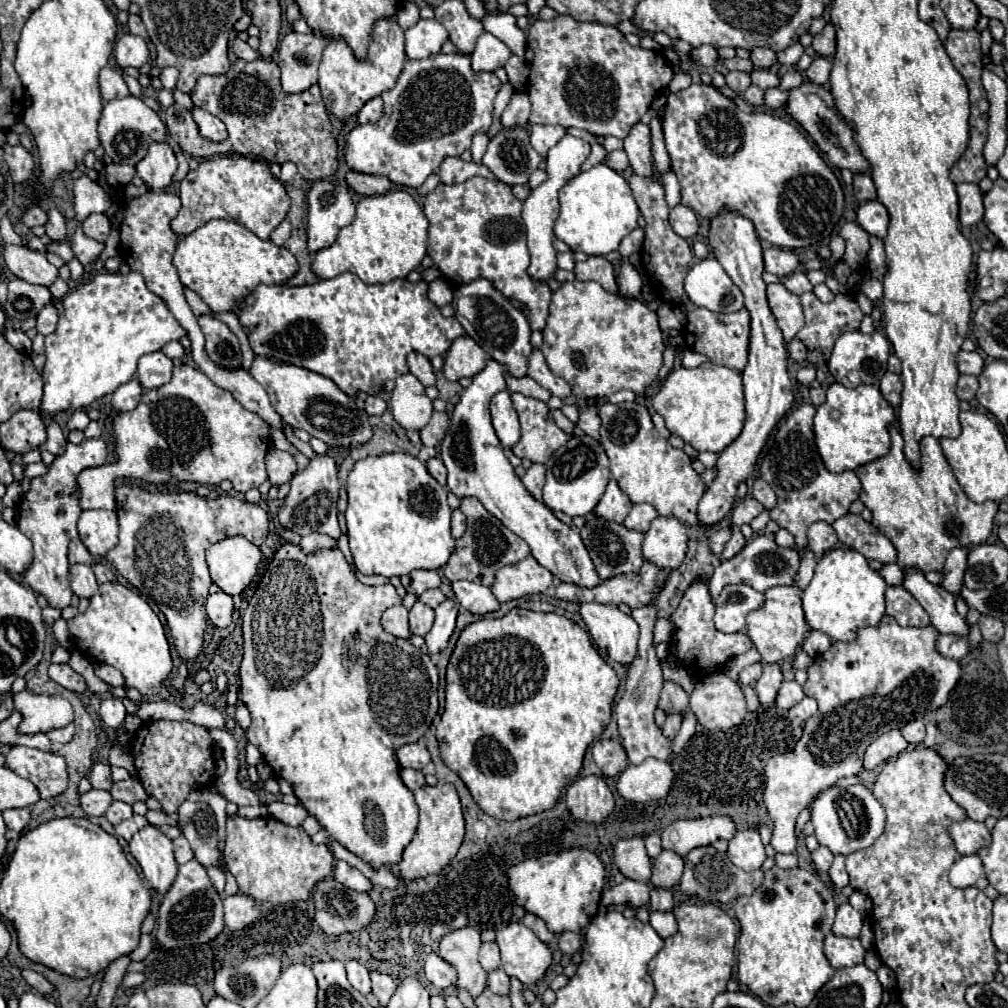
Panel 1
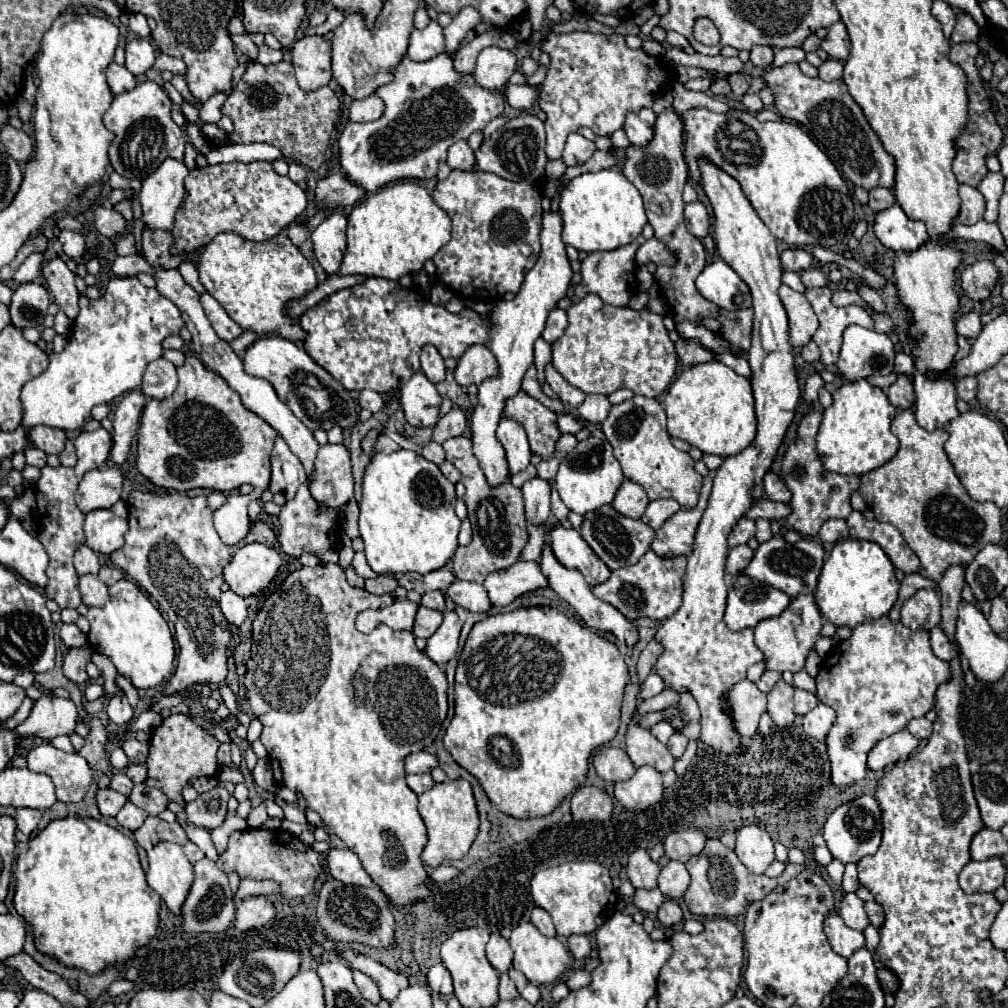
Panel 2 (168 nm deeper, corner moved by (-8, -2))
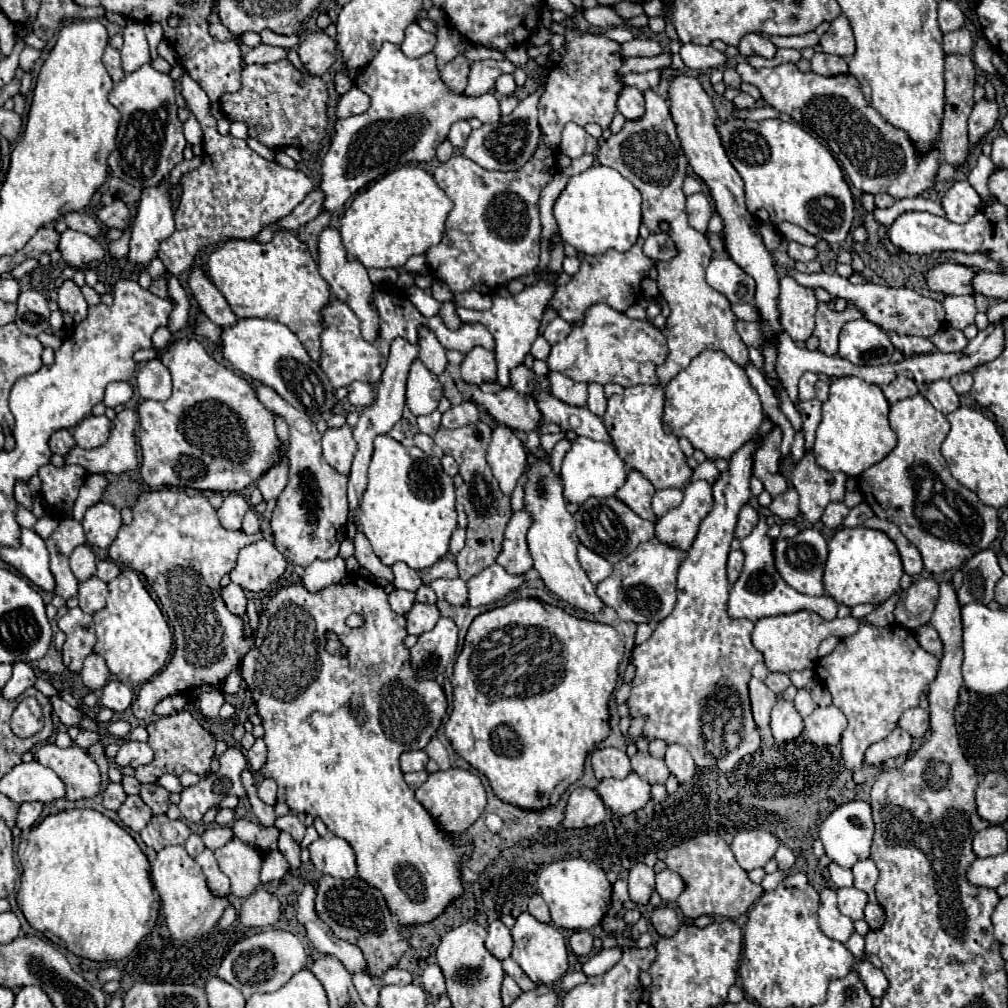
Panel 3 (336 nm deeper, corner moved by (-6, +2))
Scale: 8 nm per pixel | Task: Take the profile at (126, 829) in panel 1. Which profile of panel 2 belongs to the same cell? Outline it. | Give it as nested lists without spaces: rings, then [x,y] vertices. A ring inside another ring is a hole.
[[[148,816],[146,822],[142,824],[142,828],[138,828],[134,832],[134,838],[144,850],[150,850],[158,842],[174,842],[180,846],[184,846],[188,842],[188,836],[178,822],[168,824],[160,818],[152,818],[152,816]]]

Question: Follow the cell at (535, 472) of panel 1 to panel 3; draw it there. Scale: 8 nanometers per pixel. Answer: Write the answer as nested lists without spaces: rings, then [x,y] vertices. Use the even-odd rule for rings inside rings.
[[[522,508],[514,512],[506,534],[504,534],[504,544],[502,544],[502,554],[498,556],[498,564],[506,568],[510,574],[524,574],[532,568],[532,556],[526,544],[526,534],[530,530],[532,516]]]

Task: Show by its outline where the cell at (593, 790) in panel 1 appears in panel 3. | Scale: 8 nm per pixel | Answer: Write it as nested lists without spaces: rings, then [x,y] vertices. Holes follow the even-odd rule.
[[[574,788],[566,806],[566,828],[586,828],[596,826],[604,822],[606,818],[606,806],[602,804],[602,798],[592,788]]]

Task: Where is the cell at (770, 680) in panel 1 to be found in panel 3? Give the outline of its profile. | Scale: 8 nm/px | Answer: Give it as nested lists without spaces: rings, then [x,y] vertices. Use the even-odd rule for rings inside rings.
[[[778,698],[774,708],[772,708],[772,720],[770,720],[770,728],[772,728],[772,736],[778,742],[784,740],[792,740],[796,736],[800,736],[804,724],[802,724],[802,716],[798,714],[798,710],[794,708],[792,700],[786,698]]]

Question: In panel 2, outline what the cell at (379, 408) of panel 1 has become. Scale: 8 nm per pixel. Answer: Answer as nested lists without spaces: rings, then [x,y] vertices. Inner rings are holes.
[[[362,390],[362,392],[360,392],[360,398],[358,398],[358,404],[360,404],[360,408],[366,408],[366,410],[370,410],[370,412],[380,412],[380,410],[384,410],[384,400],[382,400],[382,396],[380,396],[378,392],[374,392],[374,390]]]

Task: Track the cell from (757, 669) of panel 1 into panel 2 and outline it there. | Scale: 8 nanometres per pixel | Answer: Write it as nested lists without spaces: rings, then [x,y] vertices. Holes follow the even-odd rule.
[[[766,670],[764,676],[762,676],[760,682],[758,682],[758,688],[760,688],[762,692],[770,692],[770,690],[776,686],[776,682],[778,682],[780,678],[782,678],[780,672],[770,672],[770,670]]]

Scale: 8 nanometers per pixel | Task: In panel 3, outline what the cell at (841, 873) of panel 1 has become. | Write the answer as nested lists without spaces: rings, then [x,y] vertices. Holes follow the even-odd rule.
[[[868,858],[868,860],[860,860],[858,864],[852,866],[852,874],[854,874],[854,886],[858,890],[864,890],[864,892],[872,892],[874,890],[874,884],[878,880],[878,870],[876,870],[876,864]]]

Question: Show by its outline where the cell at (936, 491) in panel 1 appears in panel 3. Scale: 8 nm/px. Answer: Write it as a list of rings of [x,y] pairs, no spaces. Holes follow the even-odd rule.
[[[916,394],[912,398],[900,400],[890,408],[890,426],[898,436],[896,448],[878,464],[870,466],[858,476],[858,490],[864,502],[874,510],[878,518],[892,520],[898,524],[900,532],[920,550],[924,560],[924,570],[930,574],[940,574],[946,570],[960,568],[970,556],[986,550],[998,536],[998,512],[982,504],[980,498],[966,486],[962,486],[948,470],[940,446],[950,430],[950,424],[942,412],[938,412],[924,396]]]

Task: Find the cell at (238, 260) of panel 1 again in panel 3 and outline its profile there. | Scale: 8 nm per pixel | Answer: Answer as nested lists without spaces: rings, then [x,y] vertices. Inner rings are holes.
[[[276,230],[270,242],[224,240],[208,258],[208,276],[238,318],[262,318],[286,324],[302,340],[306,352],[318,360],[320,332],[324,330],[320,310],[332,294],[308,246],[290,230]]]

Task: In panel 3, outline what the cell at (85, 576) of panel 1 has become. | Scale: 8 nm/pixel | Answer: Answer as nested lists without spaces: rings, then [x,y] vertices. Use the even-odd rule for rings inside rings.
[[[96,576],[80,582],[78,602],[80,602],[80,608],[86,614],[94,614],[94,612],[102,610],[106,606],[106,598],[108,598],[108,586],[106,586],[106,582],[98,580]]]

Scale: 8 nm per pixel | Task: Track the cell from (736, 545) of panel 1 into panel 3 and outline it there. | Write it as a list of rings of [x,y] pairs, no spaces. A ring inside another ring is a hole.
[[[730,550],[728,554],[728,580],[730,584],[734,584],[742,572],[742,564],[744,564],[744,552],[742,550]]]

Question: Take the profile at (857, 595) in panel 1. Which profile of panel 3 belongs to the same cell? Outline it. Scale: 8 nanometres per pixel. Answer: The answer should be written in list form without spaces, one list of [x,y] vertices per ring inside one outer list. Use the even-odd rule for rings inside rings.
[[[840,528],[834,538],[828,544],[828,560],[826,560],[826,568],[824,568],[824,590],[826,594],[836,602],[836,604],[844,604],[848,608],[856,606],[856,604],[872,604],[878,606],[882,602],[886,602],[896,590],[900,590],[900,576],[904,574],[902,570],[902,562],[900,562],[900,554],[894,546],[894,542],[880,530],[870,530],[870,528]]]

